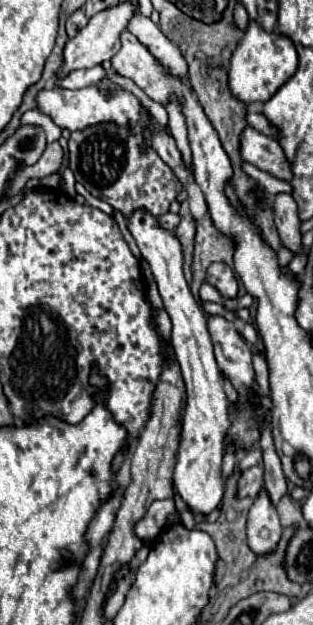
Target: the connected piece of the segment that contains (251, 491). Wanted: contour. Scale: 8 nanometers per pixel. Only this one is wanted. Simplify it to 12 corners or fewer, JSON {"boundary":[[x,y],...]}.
{"boundary":[[251,466],[239,480],[239,498],[263,490],[263,466]]}

